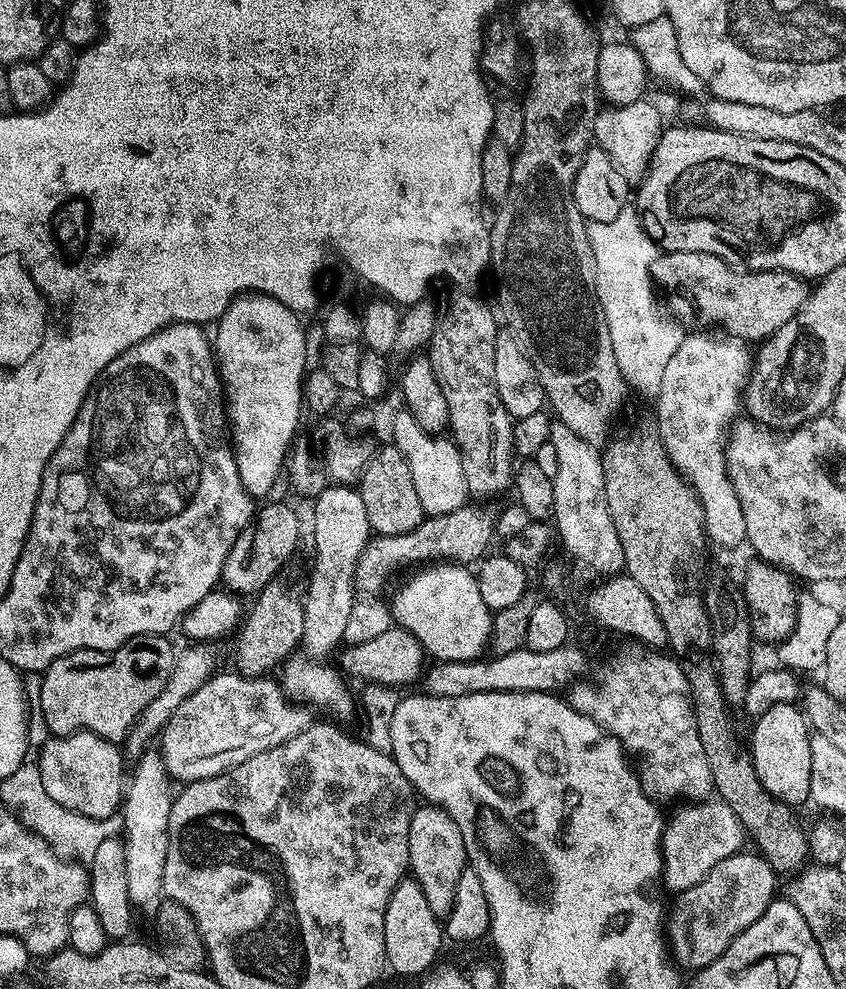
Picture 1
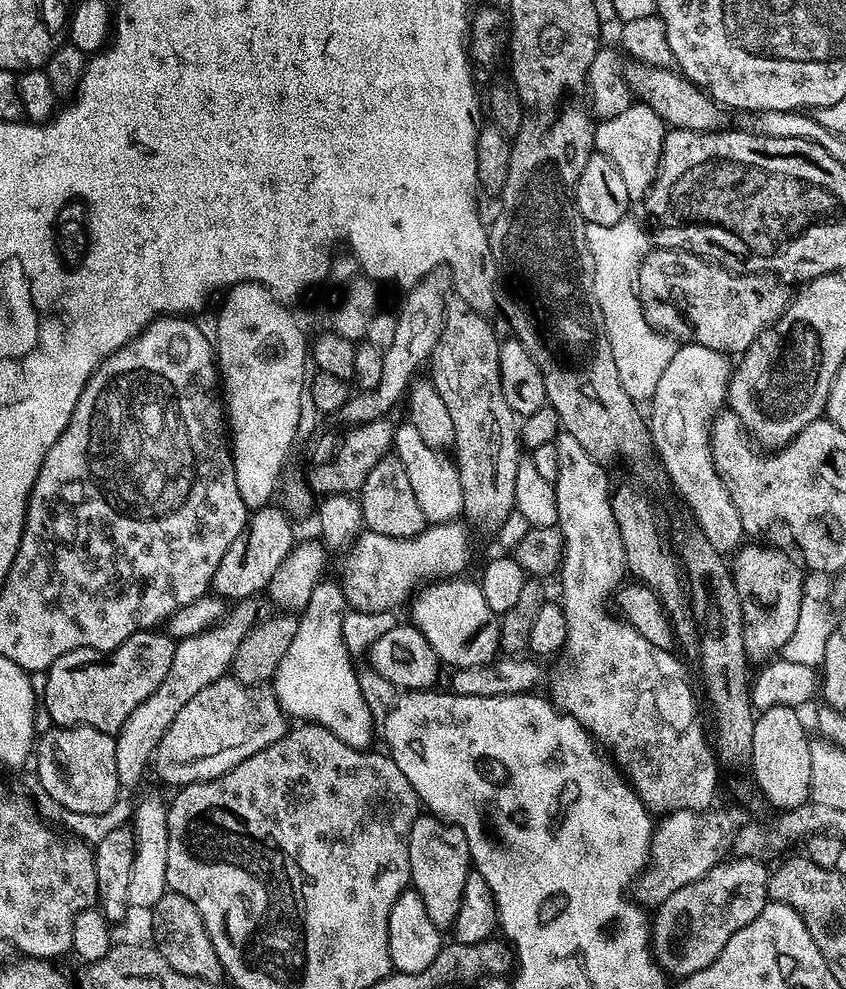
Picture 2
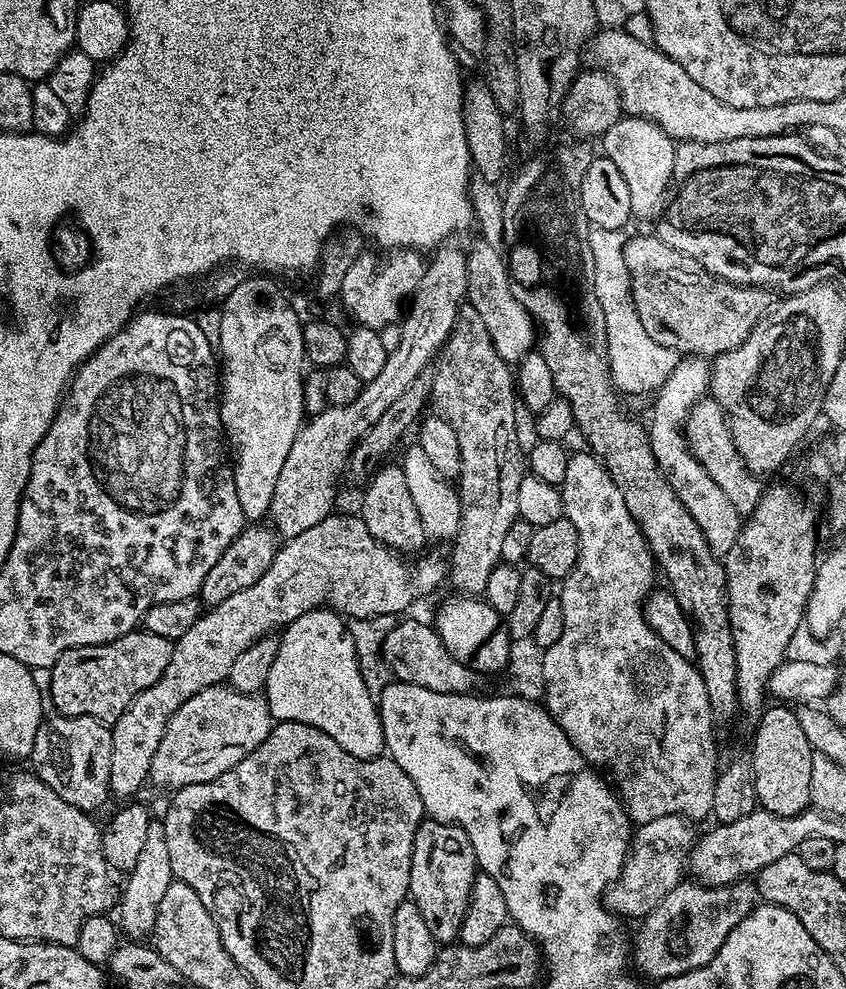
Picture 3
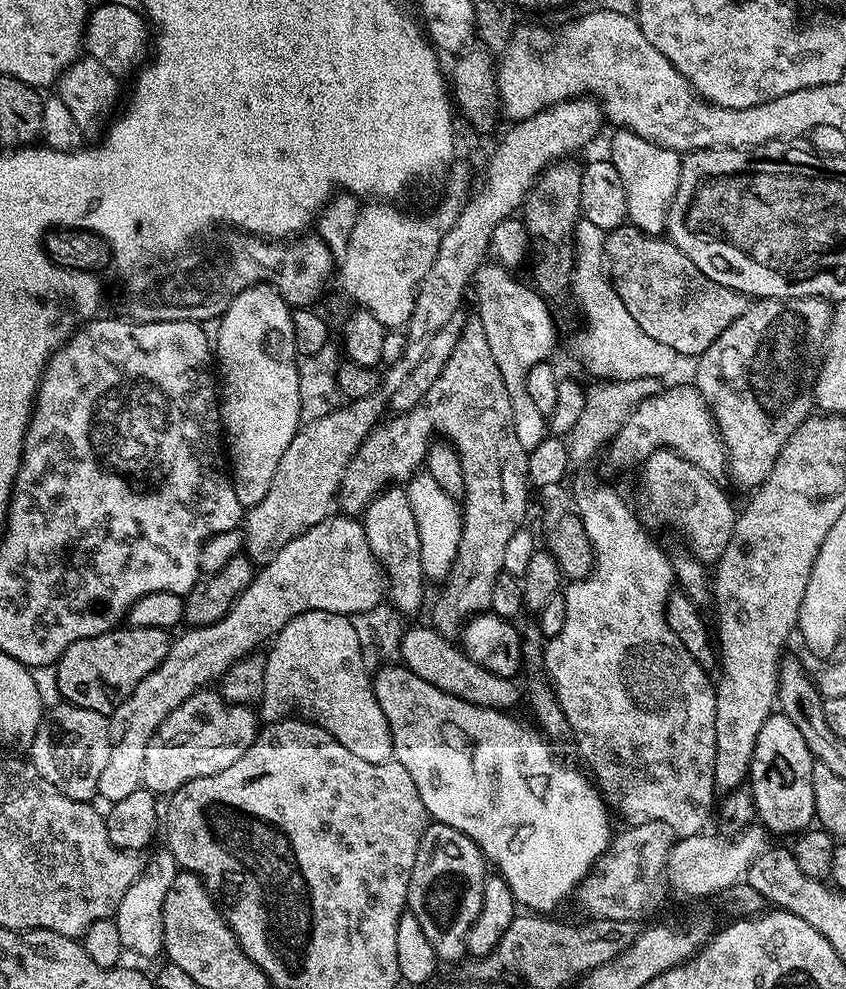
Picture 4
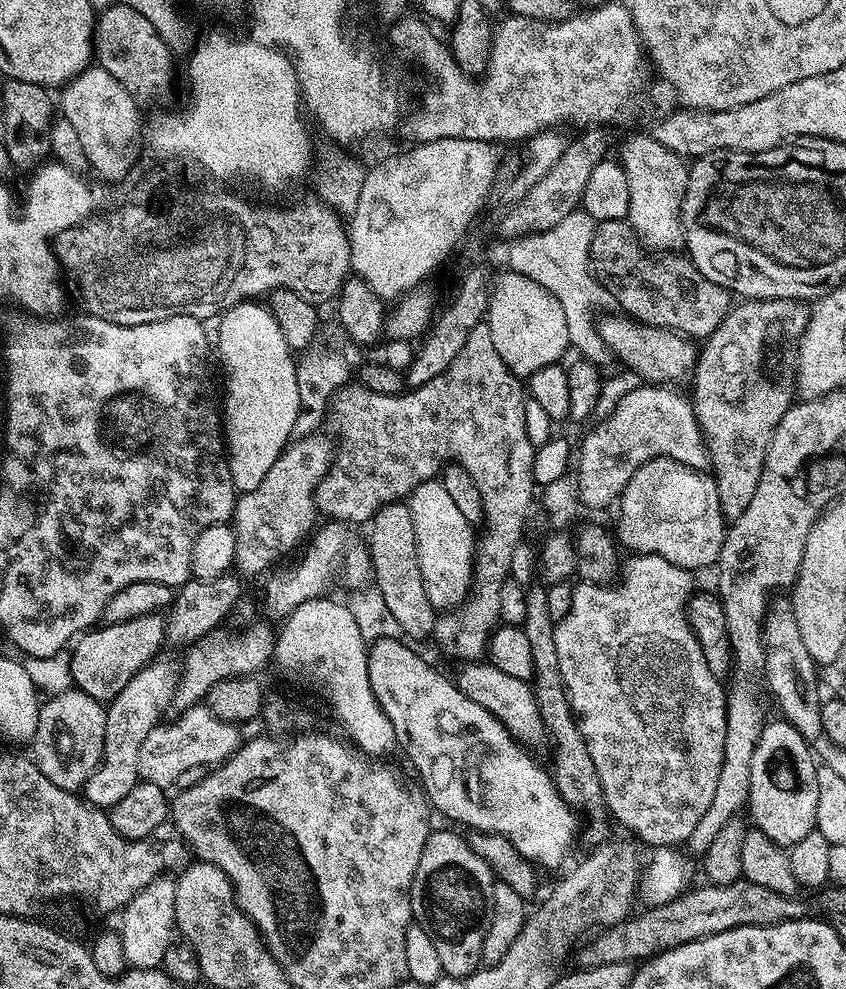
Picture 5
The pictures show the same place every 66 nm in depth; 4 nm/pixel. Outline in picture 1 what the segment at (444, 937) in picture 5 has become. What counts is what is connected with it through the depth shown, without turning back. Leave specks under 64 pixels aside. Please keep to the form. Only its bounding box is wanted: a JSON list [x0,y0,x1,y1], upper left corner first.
[408,803,468,918]

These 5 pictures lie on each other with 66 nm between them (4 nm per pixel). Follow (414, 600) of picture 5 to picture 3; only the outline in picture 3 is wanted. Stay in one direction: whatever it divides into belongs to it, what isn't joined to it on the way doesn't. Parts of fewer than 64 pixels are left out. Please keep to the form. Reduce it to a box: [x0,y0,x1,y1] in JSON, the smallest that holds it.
[358,463,426,554]

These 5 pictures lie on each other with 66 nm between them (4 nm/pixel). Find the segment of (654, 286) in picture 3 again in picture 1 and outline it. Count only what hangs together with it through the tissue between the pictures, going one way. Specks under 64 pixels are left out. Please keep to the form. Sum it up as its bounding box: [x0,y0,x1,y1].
[652,252,810,342]

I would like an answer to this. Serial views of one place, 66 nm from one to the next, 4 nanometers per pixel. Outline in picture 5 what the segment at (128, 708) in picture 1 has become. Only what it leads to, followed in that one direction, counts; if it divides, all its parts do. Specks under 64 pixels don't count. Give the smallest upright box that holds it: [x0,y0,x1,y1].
[70,612,166,702]

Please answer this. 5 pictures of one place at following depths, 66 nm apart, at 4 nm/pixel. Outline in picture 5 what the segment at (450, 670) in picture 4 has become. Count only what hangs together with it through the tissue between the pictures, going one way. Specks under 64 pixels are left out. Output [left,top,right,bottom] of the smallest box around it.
[454,662,549,750]

